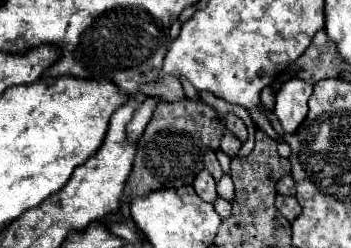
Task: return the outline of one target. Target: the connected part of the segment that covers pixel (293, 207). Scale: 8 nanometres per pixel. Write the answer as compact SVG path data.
M278 195L276 197L276 209L280 209L280 213L288 219L288 221L294 221L300 213L300 205L294 197L284 197L284 195Z

